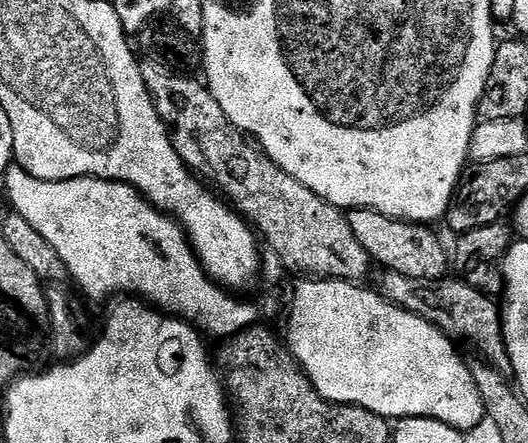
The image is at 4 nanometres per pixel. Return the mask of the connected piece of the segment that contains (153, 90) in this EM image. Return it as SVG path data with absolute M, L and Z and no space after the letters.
M146 58L141 65L144 86L148 86L160 118L170 129L176 154L203 181L218 184L217 191L253 225L264 244L266 239L265 247L279 255L287 273L299 272L299 277L319 280L365 281L362 279L372 269L372 261L364 246L356 242L350 217L343 209L312 194L308 186L296 182L292 174L276 166L220 110L220 102L216 102L201 79L193 80L186 76L190 74L183 74L159 60Z

